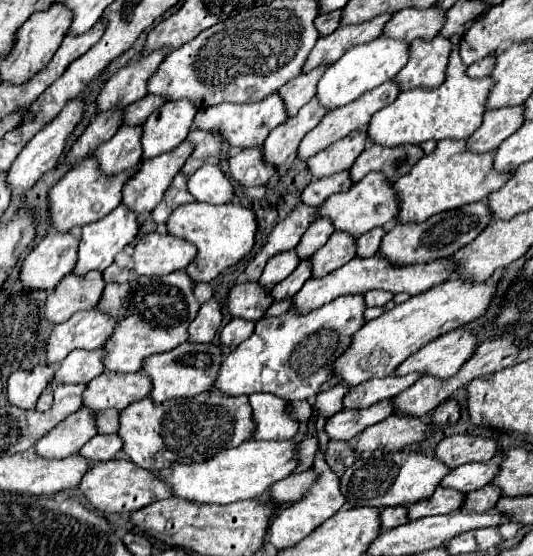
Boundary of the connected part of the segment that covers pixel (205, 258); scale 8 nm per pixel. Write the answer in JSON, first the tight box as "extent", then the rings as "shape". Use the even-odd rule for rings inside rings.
{"extent":[166,202,256,282],"shape":[[[190,202],[186,206],[178,206],[170,214],[166,228],[168,228],[168,234],[188,240],[190,244],[198,248],[196,258],[186,268],[188,276],[194,282],[210,282],[224,268],[234,266],[238,260],[242,260],[252,250],[254,234],[256,234],[256,216],[252,210],[244,208],[242,204],[210,206],[204,202]]]}

